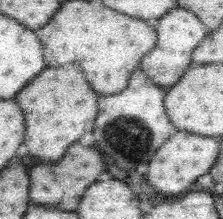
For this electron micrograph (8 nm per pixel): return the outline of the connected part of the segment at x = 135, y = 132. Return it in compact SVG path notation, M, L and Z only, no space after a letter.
M139 68L129 77L129 85L123 93L99 97L99 115L95 123L95 147L121 169L133 169L139 163L149 161L161 143L177 131L163 107L168 89L155 85Z

